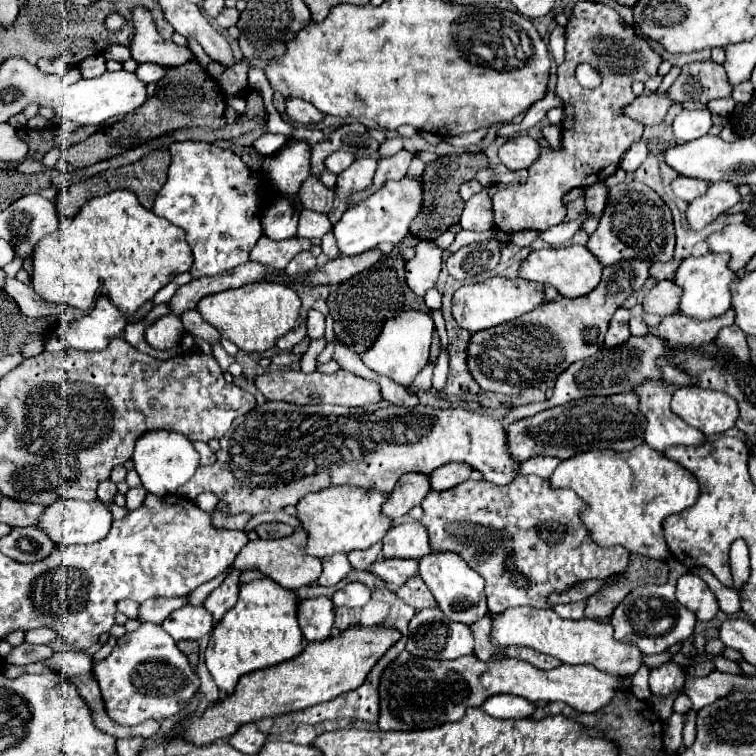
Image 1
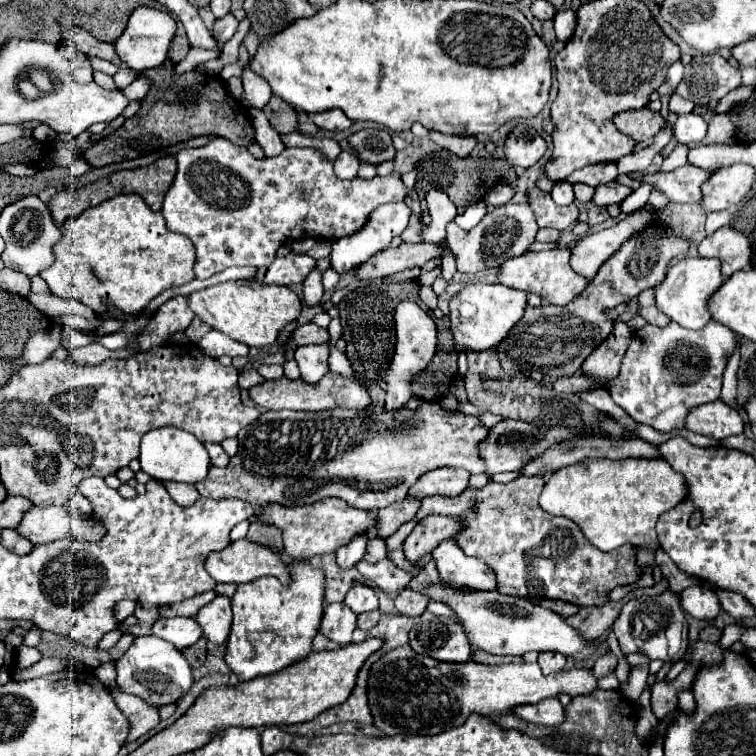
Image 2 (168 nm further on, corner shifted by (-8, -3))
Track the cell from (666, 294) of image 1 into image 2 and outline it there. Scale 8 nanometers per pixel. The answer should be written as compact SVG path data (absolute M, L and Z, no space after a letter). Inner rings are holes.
M646 289L646 291L642 291L638 295L638 315L644 317L648 323L652 323L656 327L664 327L664 325L670 323L670 319L656 309L654 289Z

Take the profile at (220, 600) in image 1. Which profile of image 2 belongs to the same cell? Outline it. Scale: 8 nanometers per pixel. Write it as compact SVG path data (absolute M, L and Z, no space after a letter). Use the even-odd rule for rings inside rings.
M214 597L208 605L204 605L196 615L194 621L200 625L204 637L216 645L224 645L230 633L230 599L228 597Z

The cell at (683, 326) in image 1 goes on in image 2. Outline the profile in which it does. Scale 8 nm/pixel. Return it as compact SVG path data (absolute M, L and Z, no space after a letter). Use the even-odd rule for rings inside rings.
M708 321L704 329L698 331L684 329L676 323L668 323L666 327L644 325L632 335L630 347L626 349L620 365L620 373L610 385L610 397L638 423L646 423L658 431L672 431L676 427L684 427L684 419L692 407L716 401L720 397L722 373L734 349L736 349L736 335L728 327L716 321Z

